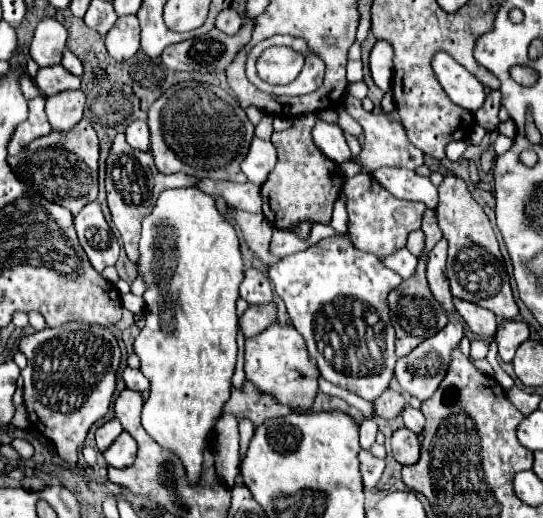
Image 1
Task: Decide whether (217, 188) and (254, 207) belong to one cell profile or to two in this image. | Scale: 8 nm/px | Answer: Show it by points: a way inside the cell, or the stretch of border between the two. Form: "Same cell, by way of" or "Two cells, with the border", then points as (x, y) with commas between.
Same cell, by way of (236, 194)

